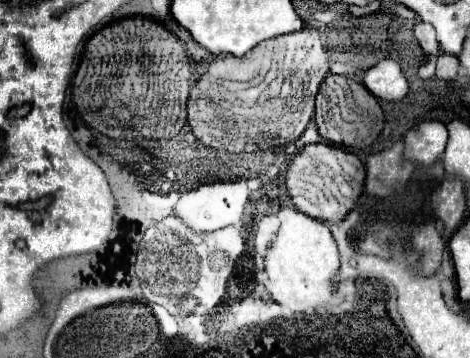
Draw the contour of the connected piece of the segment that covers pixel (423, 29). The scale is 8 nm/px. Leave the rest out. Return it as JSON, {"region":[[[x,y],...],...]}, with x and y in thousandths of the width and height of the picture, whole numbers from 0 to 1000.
{"region":[[[894,61],[885,67],[881,78],[881,95],[898,128],[898,140],[911,151],[911,156],[932,156],[932,123],[928,123],[928,89],[915,67],[906,61]]]}

